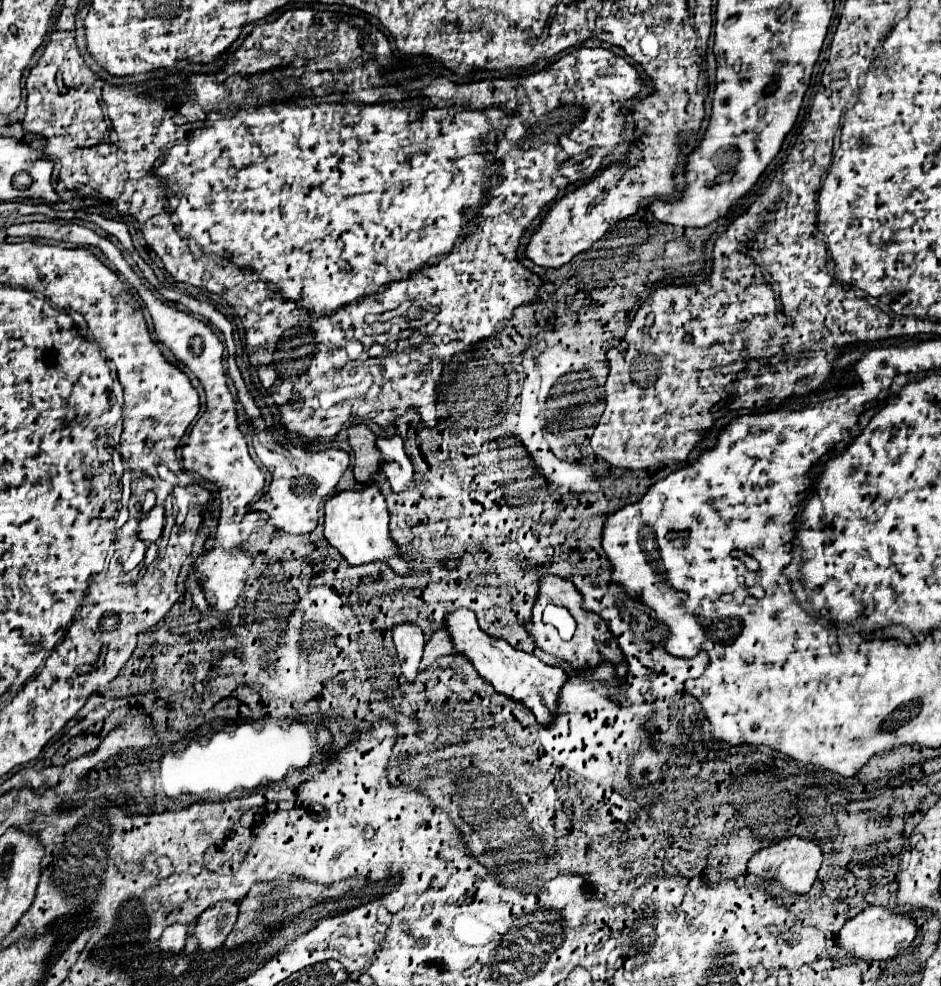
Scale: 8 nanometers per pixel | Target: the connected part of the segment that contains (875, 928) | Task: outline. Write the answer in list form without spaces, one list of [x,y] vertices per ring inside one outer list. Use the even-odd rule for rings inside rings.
[[[871,905],[843,925],[841,935],[839,935],[839,945],[845,951],[853,953],[857,959],[889,961],[899,953],[901,945],[909,947],[909,943],[915,939],[915,933],[917,933],[917,925],[909,915],[899,913],[899,911],[891,911],[887,907],[873,907]]]

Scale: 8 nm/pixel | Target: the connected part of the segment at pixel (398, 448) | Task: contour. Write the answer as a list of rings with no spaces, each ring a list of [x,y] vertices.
[[[399,435],[377,437],[377,449],[381,451],[381,469],[387,475],[391,489],[401,493],[407,489],[413,479],[413,465],[403,449],[403,441]]]

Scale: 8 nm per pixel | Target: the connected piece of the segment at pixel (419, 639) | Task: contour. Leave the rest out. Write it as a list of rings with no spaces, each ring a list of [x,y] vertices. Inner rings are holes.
[[[399,623],[393,627],[393,641],[401,661],[401,671],[409,681],[413,681],[417,677],[417,669],[423,655],[423,631],[413,623]]]

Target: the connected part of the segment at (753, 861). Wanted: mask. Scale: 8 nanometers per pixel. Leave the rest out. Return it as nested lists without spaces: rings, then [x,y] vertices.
[[[793,835],[793,837],[785,837],[781,841],[775,841],[769,847],[755,853],[749,859],[749,873],[757,875],[757,877],[773,875],[773,879],[777,883],[781,883],[789,893],[805,895],[805,893],[809,893],[813,881],[817,879],[817,871],[821,867],[821,861],[823,861],[823,853],[821,853],[817,843]]]

